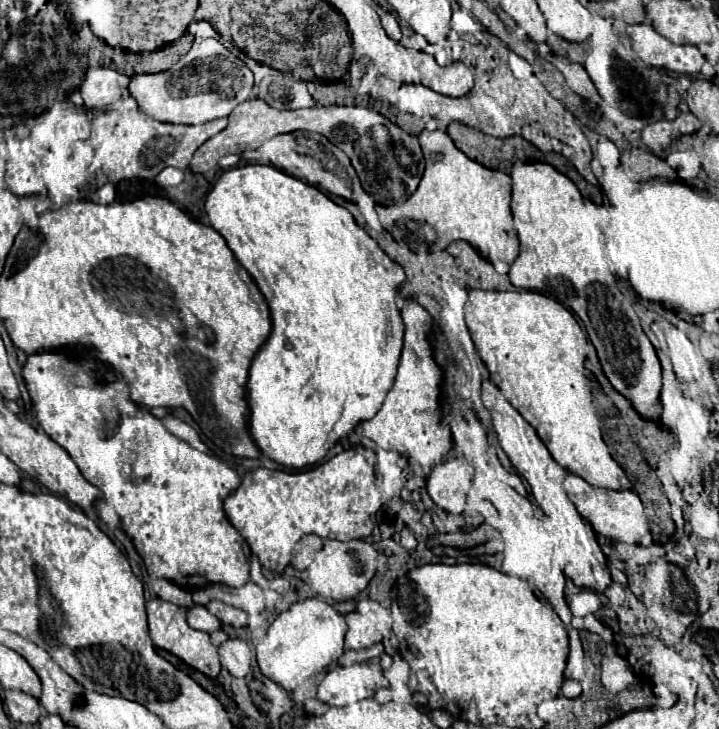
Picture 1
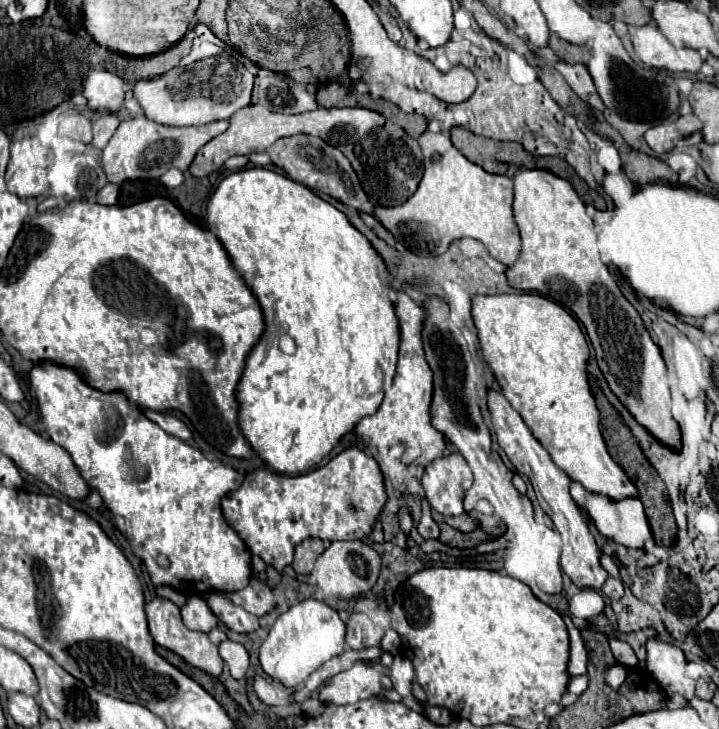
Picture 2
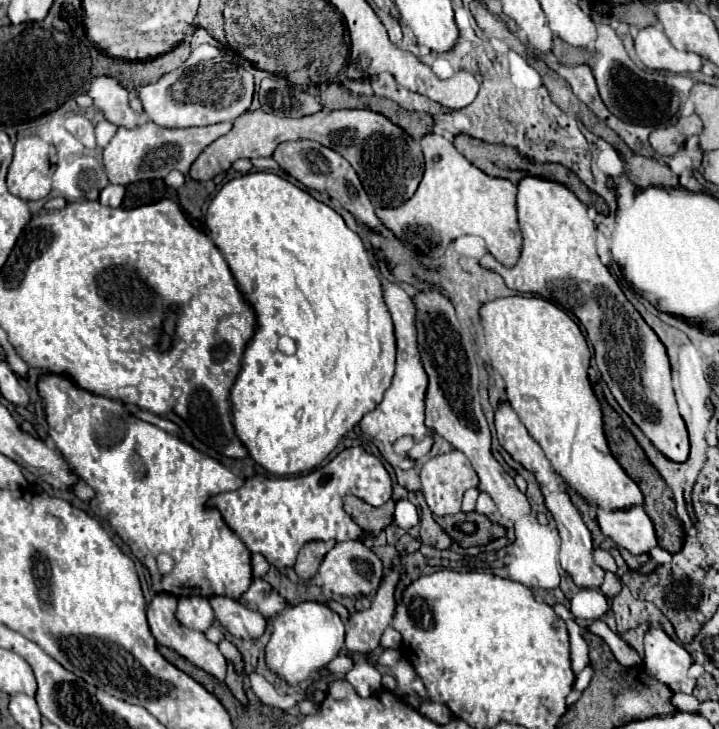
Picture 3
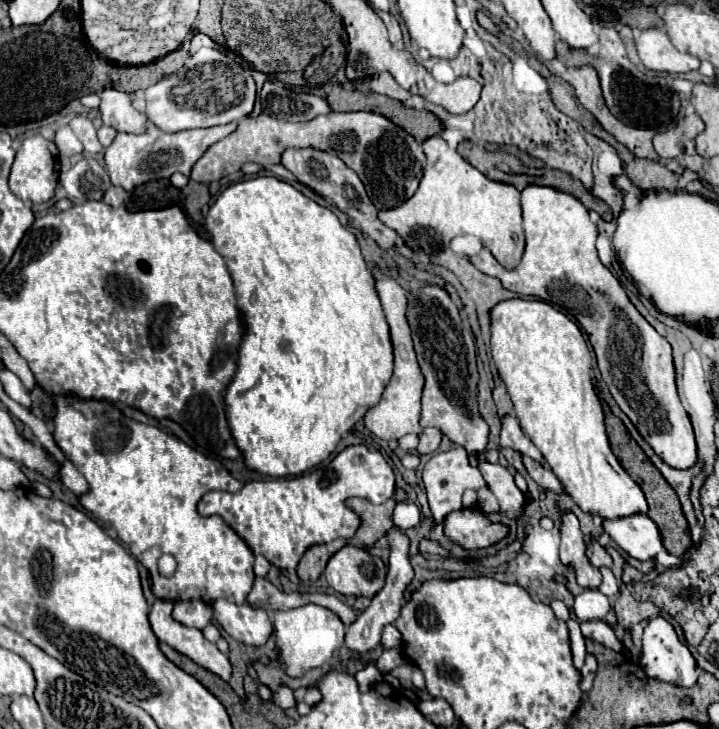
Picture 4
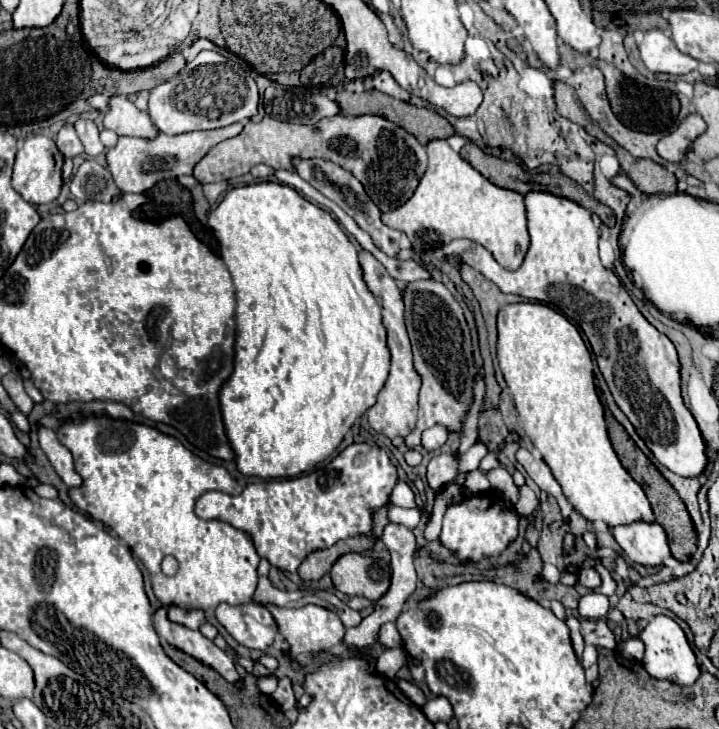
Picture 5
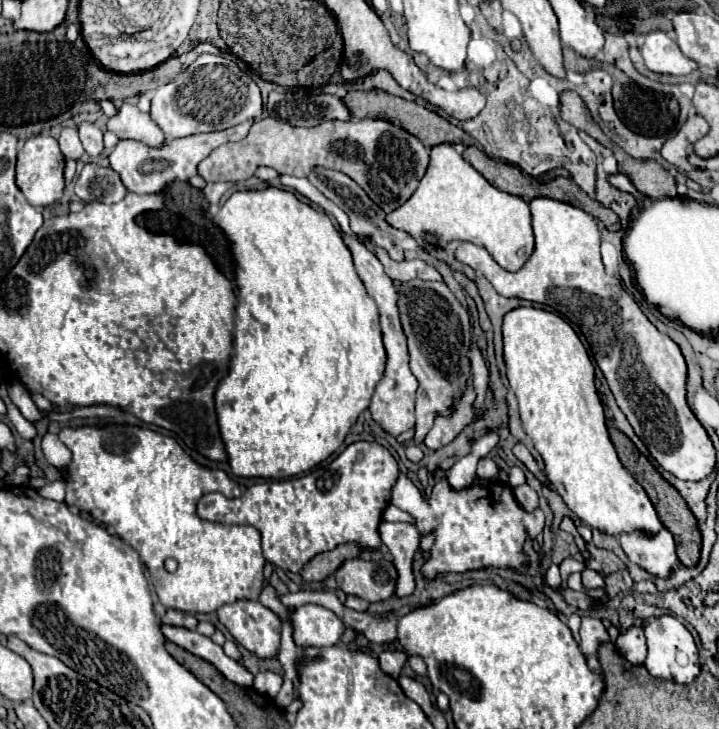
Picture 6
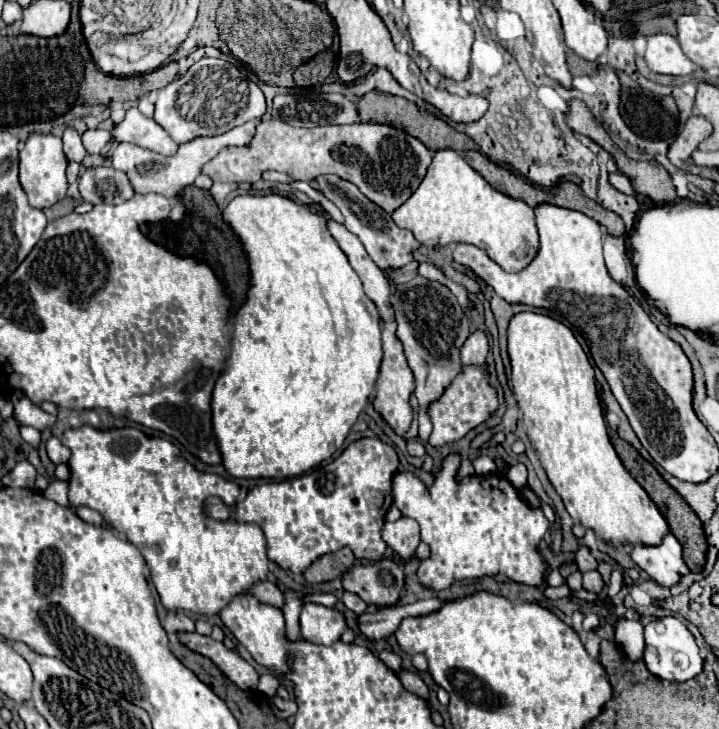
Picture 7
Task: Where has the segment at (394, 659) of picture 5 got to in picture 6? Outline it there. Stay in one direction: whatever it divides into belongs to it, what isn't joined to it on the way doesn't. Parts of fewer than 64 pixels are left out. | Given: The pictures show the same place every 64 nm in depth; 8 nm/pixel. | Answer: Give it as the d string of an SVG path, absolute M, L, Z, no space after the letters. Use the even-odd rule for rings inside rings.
M384 650L380 656L380 666L386 674L390 674L392 678L398 678L400 674L400 668L404 666L404 662L408 660L408 656L404 652L396 652L396 650Z

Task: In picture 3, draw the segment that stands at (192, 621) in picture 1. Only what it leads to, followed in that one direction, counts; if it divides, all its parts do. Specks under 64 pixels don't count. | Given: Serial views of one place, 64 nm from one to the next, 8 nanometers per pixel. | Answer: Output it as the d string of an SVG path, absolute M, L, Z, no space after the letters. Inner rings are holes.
M190 596L190 598L180 598L178 600L178 610L176 610L176 618L192 628L192 630L200 630L204 632L206 628L210 628L214 624L214 612L212 606L208 602L208 598L202 596Z

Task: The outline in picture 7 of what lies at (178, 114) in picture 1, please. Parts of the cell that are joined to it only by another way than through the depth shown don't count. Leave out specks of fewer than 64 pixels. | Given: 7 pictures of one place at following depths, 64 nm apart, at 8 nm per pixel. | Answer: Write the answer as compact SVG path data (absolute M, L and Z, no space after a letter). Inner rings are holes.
M202 58L200 62L190 66L184 76L170 82L166 88L162 88L158 92L154 120L172 136L172 140L176 140L178 144L186 144L186 142L200 138L200 136L224 134L224 132L228 132L252 118L262 118L264 114L266 114L266 98L264 98L262 90L252 80L244 78L242 72L232 62L226 62L220 58Z

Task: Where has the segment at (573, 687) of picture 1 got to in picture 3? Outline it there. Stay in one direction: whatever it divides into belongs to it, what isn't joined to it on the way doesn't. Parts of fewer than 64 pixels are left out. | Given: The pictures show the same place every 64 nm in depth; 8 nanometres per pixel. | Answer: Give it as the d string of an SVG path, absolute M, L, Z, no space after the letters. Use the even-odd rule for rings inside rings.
M588 664L578 676L576 676L576 682L574 682L574 688L578 690L578 692L582 692L586 686L588 686L588 682L590 682L590 678L594 676L594 670L592 670L592 666Z

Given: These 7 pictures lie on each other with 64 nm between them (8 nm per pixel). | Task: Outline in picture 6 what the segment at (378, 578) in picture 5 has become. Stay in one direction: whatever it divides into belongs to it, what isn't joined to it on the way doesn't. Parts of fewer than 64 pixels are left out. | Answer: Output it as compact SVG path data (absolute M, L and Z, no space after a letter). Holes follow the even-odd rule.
M348 560L334 574L338 586L346 594L354 594L366 602L382 602L394 596L398 572L392 562L380 560Z

